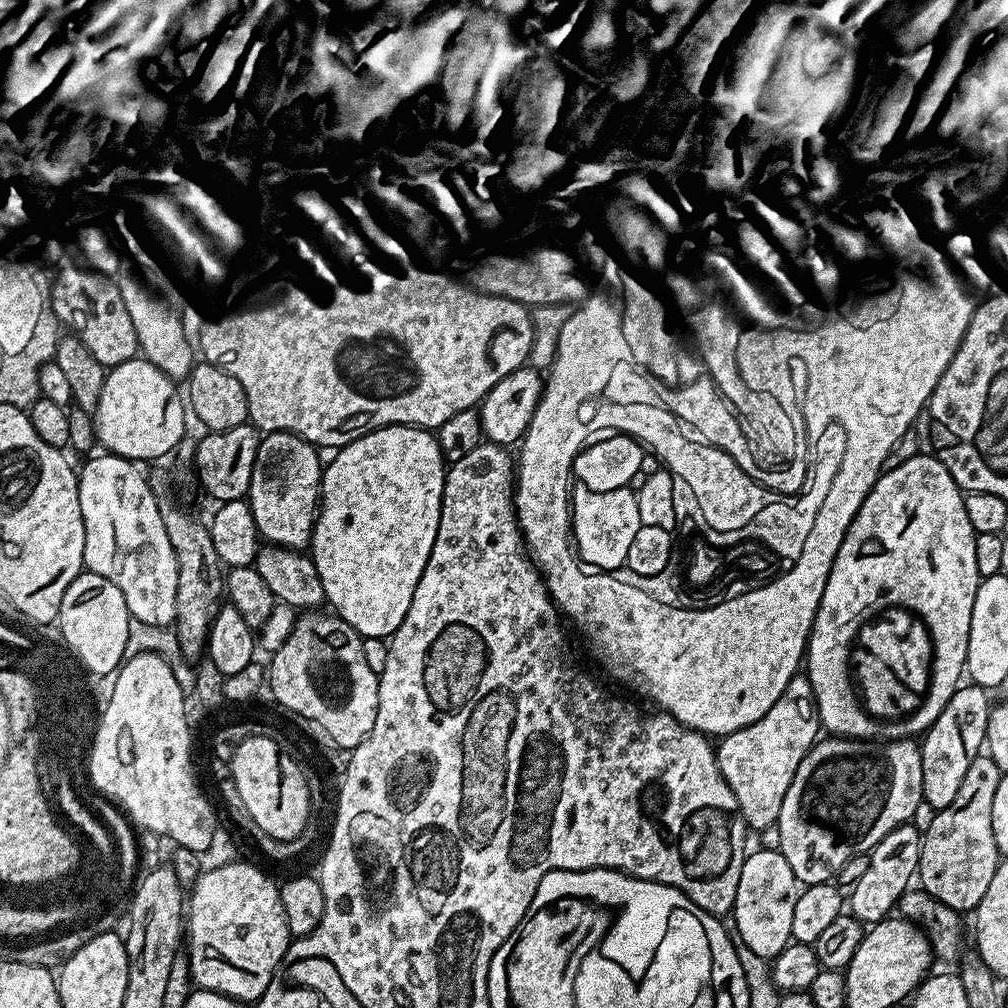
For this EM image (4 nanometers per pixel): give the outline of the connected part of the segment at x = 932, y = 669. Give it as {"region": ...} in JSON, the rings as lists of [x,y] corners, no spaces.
{"region":[[[935,454],[909,455],[898,466],[881,472],[870,494],[866,494],[854,522],[850,522],[850,530],[846,530],[842,538],[842,546],[838,546],[838,554],[834,558],[834,566],[826,582],[826,590],[822,590],[818,614],[812,623],[812,633],[808,635],[806,675],[812,683],[812,698],[816,702],[815,715],[819,716],[825,733],[873,742],[907,740],[916,734],[912,732],[927,732],[928,727],[938,718],[938,714],[942,714],[946,702],[950,702],[957,688],[961,687],[968,662],[970,614],[974,610],[974,598],[978,594],[978,586],[982,579],[978,574],[978,562],[974,558],[976,533],[970,526],[970,517],[966,515],[964,497],[965,493],[954,482],[950,470],[942,466]]]}

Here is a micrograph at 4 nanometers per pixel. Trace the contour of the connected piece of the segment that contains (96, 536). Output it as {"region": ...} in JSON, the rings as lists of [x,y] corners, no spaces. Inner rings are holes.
{"region":[[[111,454],[99,455],[90,457],[78,468],[78,502],[82,506],[82,522],[86,530],[85,569],[94,574],[102,574],[102,578],[110,578],[110,582],[114,582],[114,586],[122,590],[122,598],[126,598],[128,614],[133,621],[141,620],[156,628],[164,628],[167,624],[169,627],[176,619],[178,562],[176,555],[168,547],[158,502],[146,486],[145,473],[140,473],[133,461]],[[112,468],[120,468],[120,477],[116,477]]]}

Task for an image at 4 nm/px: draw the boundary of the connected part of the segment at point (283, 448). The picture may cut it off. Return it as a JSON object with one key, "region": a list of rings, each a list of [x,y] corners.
{"region":[[[269,432],[261,435],[260,445],[254,458],[254,474],[250,478],[248,505],[252,508],[256,531],[269,545],[304,550],[312,543],[312,527],[320,503],[320,478],[322,475],[321,453],[307,444],[301,436],[289,432]]]}

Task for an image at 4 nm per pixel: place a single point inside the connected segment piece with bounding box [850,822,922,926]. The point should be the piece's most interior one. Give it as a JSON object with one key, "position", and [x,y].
{"position":[893,864]}

